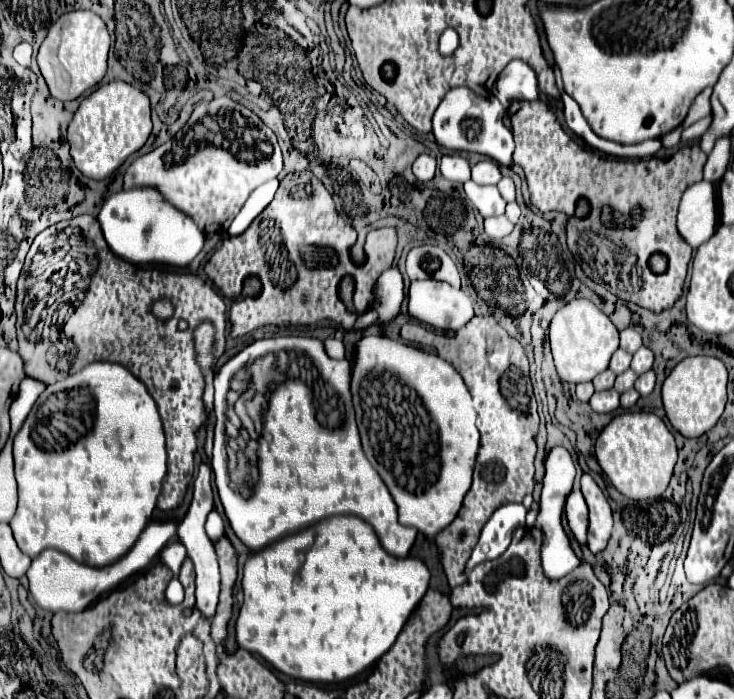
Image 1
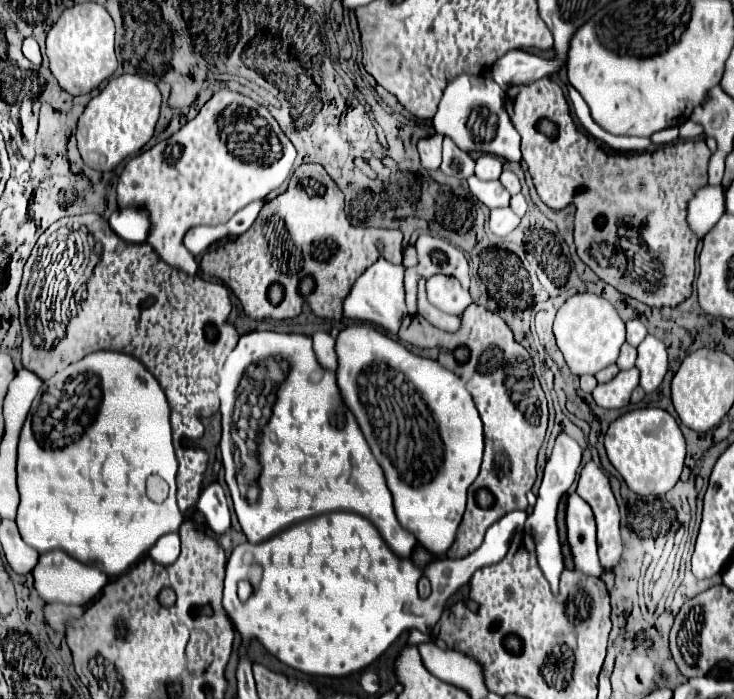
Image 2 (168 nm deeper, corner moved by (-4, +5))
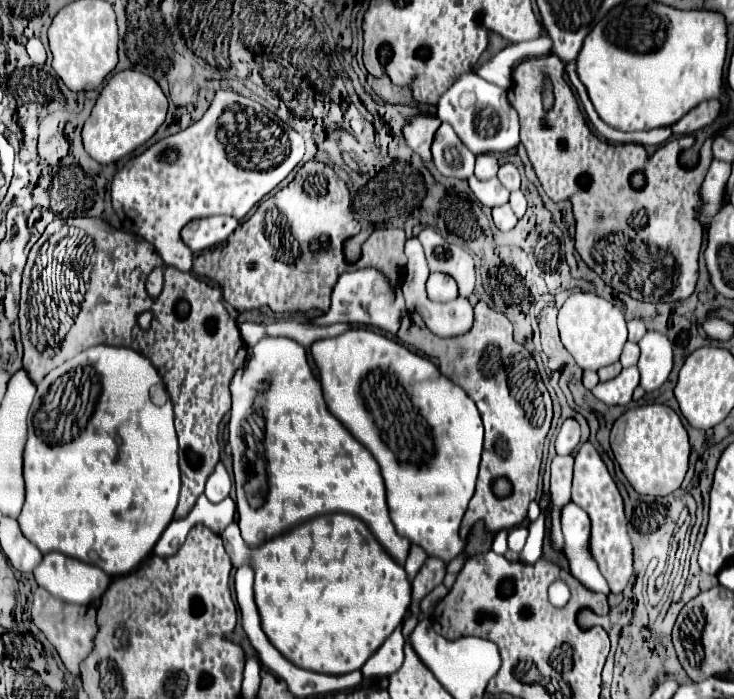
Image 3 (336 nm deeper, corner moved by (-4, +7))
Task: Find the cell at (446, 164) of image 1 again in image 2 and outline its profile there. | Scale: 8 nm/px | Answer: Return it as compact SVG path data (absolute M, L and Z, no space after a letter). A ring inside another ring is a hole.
M448 136L444 138L444 150L442 150L442 164L440 170L446 176L454 178L468 178L474 174L474 160L468 152L460 150Z

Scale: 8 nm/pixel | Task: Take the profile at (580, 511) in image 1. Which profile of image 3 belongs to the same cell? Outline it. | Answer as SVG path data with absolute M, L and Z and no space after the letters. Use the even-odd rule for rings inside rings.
M568 502L562 508L562 532L564 532L564 552L570 562L570 572L578 578L586 588L594 592L608 594L610 588L606 578L600 574L598 564L594 564L590 556L590 518L578 508L578 504Z

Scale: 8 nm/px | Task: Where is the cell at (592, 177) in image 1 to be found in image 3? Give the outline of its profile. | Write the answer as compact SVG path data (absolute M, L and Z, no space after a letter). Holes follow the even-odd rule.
M542 56L542 58L532 58L532 60L520 62L520 64L514 68L514 72L512 72L512 84L507 92L507 97L510 104L514 106L514 110L518 112L518 116L520 116L520 140L522 140L522 146L526 148L526 154L528 154L532 166L534 166L534 172L536 172L536 176L538 176L538 180L540 180L544 192L546 192L554 202L566 200L566 198L568 198L568 200L572 202L572 206L574 206L574 218L576 218L576 250L578 250L578 254L582 256L582 260L584 260L608 286L612 286L614 290L618 290L618 292L622 292L622 294L628 294L630 298L636 298L636 300L642 300L642 302L678 302L678 300L688 298L688 296L694 292L694 286L696 286L696 280L698 280L698 258L700 258L700 246L702 246L702 224L700 224L698 216L700 216L700 210L702 210L702 204L704 204L702 198L700 198L700 186L702 186L702 182L704 182L704 176L706 176L710 164L712 164L712 150L710 150L712 140L708 138L708 140L702 144L702 148L698 150L698 156L696 156L696 158L682 158L686 150L692 150L692 148L694 148L694 144L696 144L696 138L694 138L694 136L682 136L682 138L676 138L676 140L672 140L672 142L660 146L652 158L648 158L644 146L638 146L638 144L616 144L616 146L614 146L614 144L606 144L606 142L598 140L598 138L590 132L590 128L588 128L588 124L586 124L586 120L584 120L584 116L582 116L580 106L578 106L578 102L576 102L576 98L574 98L570 86L568 86L566 80L564 80L564 64L562 64L556 56ZM544 76L548 76L550 82L554 84L554 108L552 108L550 112L546 112L546 110L542 108L542 90L544 90L542 84L544 84ZM638 170L644 170L644 172L646 172L646 186L644 186L642 190L634 190L634 188L630 186L630 176L632 176L634 172L638 172ZM582 176L588 178L586 188L580 186L580 178L582 178Z

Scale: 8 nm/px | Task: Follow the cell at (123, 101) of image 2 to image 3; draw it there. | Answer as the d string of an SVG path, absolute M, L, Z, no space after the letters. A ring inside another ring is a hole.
M134 70L118 72L108 80L92 108L90 118L84 122L84 148L100 164L118 162L156 134L156 130L166 118L166 110L168 100L156 80L152 80L148 74Z

